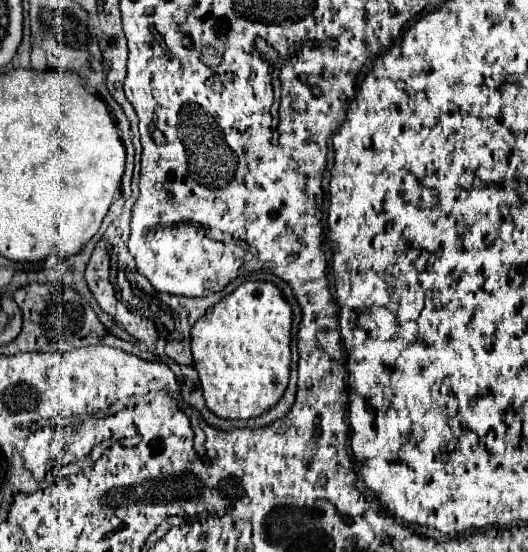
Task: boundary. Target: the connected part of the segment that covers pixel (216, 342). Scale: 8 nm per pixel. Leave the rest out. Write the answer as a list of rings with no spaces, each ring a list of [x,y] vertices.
[[[246,281],[196,321],[190,335],[206,407],[224,419],[258,417],[278,403],[290,375],[292,307],[268,281]]]

